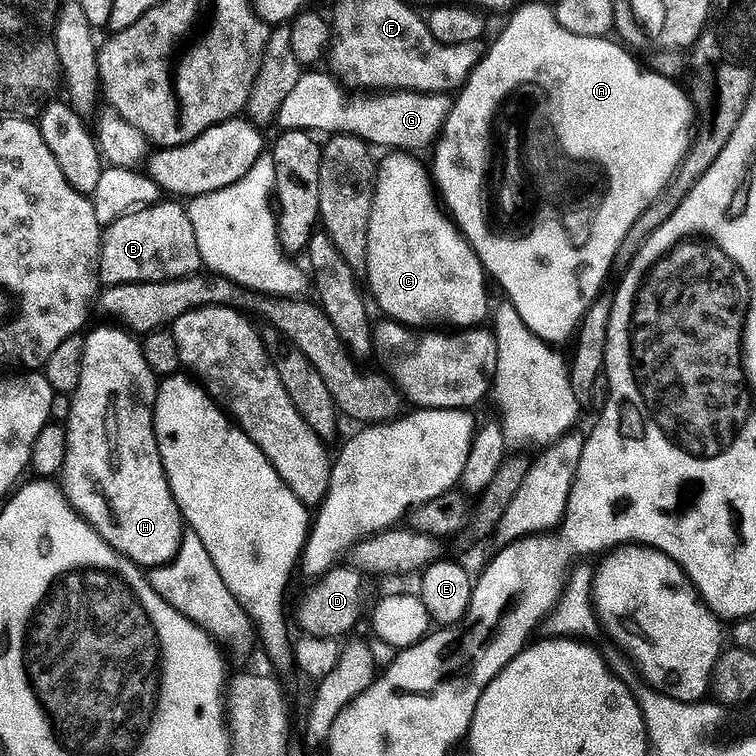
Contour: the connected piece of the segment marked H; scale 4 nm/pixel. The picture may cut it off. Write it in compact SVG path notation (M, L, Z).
M123 326L89 331L82 358L82 374L72 396L72 413L66 427L68 445L62 473L64 496L85 522L118 555L151 570L172 562L183 542L186 525L178 502L170 490L156 437L156 389L158 378L146 366L143 343Z

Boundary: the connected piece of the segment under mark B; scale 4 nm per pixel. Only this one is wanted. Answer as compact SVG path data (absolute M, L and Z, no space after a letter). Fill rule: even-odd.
M161 202L151 204L148 208L139 208L137 212L118 218L118 222L107 225L103 233L104 244L100 248L100 279L105 285L184 280L201 271L202 261L198 250L198 238L194 238L194 222L190 222L190 214L183 203L172 203L176 204Z

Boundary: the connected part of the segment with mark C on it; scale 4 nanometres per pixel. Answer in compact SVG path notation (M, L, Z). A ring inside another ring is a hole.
M394 152L385 161L379 163L376 177L376 190L373 192L372 198L372 213L370 214L370 242L368 243L368 270L366 279L368 279L368 288L372 291L372 296L376 299L376 304L385 313L385 317L395 320L397 324L404 324L408 328L417 330L436 330L443 326L448 330L467 330L469 328L478 328L485 323L484 319L489 319L490 306L488 310L488 284L490 288L490 277L484 271L482 262L478 258L478 254L470 246L470 242L461 233L460 229L456 227L455 220L442 207L441 201L438 199L437 193L431 175L424 167L417 161L418 158L405 152Z

